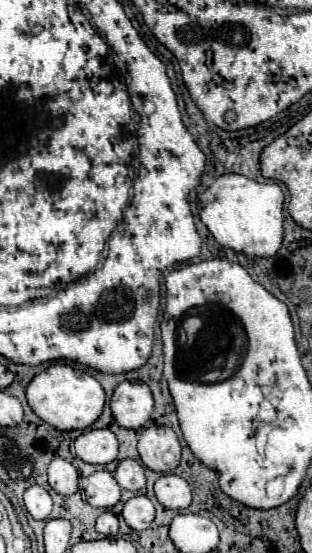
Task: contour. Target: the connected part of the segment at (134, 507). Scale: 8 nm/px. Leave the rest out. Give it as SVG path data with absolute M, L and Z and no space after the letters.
M145 495L131 497L123 507L123 519L135 531L149 527L149 523L155 519L155 507L151 499Z

